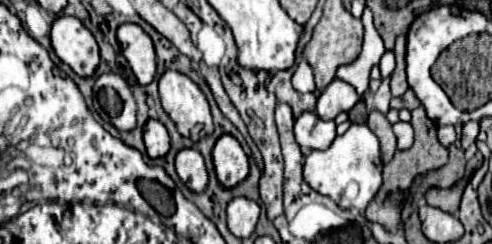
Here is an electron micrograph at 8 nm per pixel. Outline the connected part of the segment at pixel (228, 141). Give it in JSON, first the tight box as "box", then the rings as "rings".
{"box":[213,134,249,190],"rings":[[[223,134],[217,140],[213,148],[213,164],[219,182],[229,190],[239,186],[249,176],[247,154],[243,152],[241,144],[229,134]]]}

